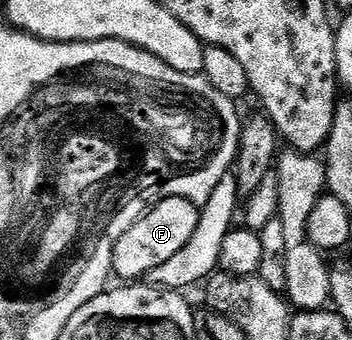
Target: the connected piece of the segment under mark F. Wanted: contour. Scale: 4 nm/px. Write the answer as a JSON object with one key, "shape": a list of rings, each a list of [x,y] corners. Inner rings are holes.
{"shape":[[[179,196],[172,198],[162,198],[159,204],[147,209],[145,214],[139,218],[124,234],[120,234],[120,242],[112,250],[113,275],[118,276],[122,282],[141,281],[156,266],[168,262],[168,258],[173,258],[179,250],[184,250],[188,238],[196,234],[198,217],[200,215],[199,205],[185,200]]]}

